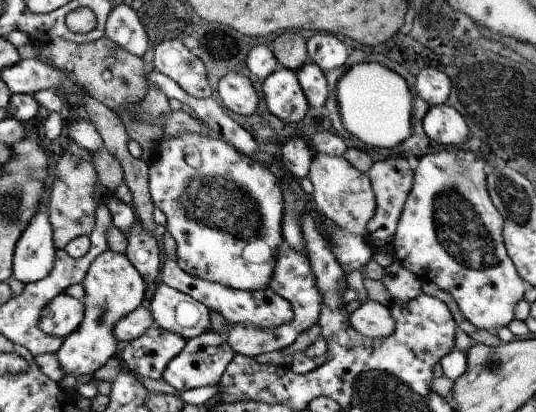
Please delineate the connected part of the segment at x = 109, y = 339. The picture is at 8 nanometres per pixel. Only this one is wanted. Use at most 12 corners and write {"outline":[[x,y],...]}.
{"outline":[[110,248],[82,285],[84,316],[56,353],[74,376],[114,354],[116,324],[144,300],[144,279]]}

